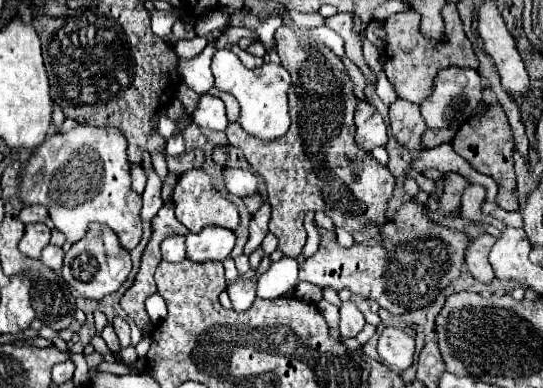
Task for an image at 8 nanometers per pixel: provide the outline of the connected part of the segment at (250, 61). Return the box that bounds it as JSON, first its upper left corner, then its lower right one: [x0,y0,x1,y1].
[230,45,263,68]

